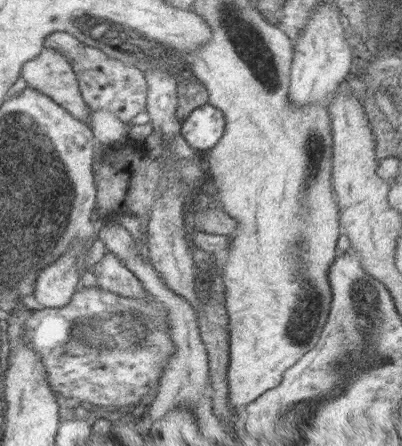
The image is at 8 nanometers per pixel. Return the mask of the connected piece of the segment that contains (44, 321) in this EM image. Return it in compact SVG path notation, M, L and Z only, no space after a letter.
M99 286L96 287L79 287L75 294L72 296L69 304L62 308L42 308L42 310L36 311L24 323L24 342L34 349L40 355L40 362L42 362L42 368L46 372L46 378L48 384L52 387L52 390L56 393L60 392L62 396L70 396L70 398L78 398L81 402L90 402L98 406L107 406L108 408L122 409L128 407L130 404L137 404L142 401L143 398L147 398L150 394L156 393L156 388L162 373L164 373L164 367L170 361L170 356L176 352L176 346L169 340L168 334L168 313L165 306L161 304L160 300L156 300L151 296L151 300L144 302L144 300L136 300L136 298L126 298L108 292L106 289L102 289Z

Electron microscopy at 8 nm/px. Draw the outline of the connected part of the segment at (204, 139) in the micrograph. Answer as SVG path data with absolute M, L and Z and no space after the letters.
M208 102L186 117L181 125L181 134L187 143L201 154L216 146L224 134L225 126L226 117L224 114Z

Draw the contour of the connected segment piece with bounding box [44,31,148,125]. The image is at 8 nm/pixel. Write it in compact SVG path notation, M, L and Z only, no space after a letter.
M60 31L49 34L44 38L44 47L64 53L64 56L71 62L79 82L81 95L88 108L114 114L128 125L136 115L147 110L148 85L144 72L139 68L124 64L99 47L88 46L70 32Z

